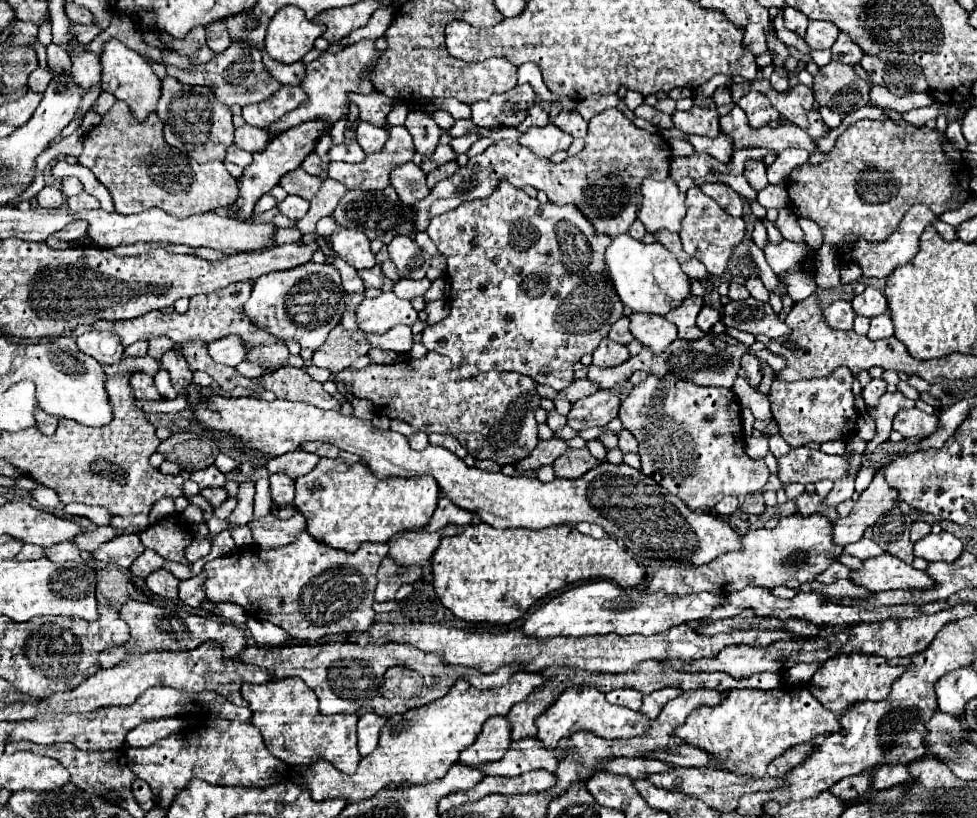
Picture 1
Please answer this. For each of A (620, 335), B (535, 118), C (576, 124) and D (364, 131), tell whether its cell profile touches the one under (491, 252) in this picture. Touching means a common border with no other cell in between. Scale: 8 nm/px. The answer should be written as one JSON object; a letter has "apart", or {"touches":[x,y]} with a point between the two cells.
{"A":{"touches":[613,323]},"B":"apart","C":"apart","D":"apart"}

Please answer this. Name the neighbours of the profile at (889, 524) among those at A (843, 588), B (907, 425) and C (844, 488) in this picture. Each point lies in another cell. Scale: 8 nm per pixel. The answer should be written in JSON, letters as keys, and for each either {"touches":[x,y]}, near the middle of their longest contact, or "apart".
{"A":"apart","B":"apart","C":"apart"}

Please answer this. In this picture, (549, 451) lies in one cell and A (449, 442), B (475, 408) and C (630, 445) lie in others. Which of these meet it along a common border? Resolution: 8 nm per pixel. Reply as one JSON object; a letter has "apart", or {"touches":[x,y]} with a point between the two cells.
{"A":"apart","B":{"touches":[529,453]},"C":"apart"}

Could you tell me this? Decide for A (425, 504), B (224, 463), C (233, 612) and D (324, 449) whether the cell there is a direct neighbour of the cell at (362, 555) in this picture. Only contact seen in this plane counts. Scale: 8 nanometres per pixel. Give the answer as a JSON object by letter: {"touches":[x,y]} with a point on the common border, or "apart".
{"A":{"touches":[340,548]},"B":"apart","C":{"touches":[236,604]},"D":"apart"}

